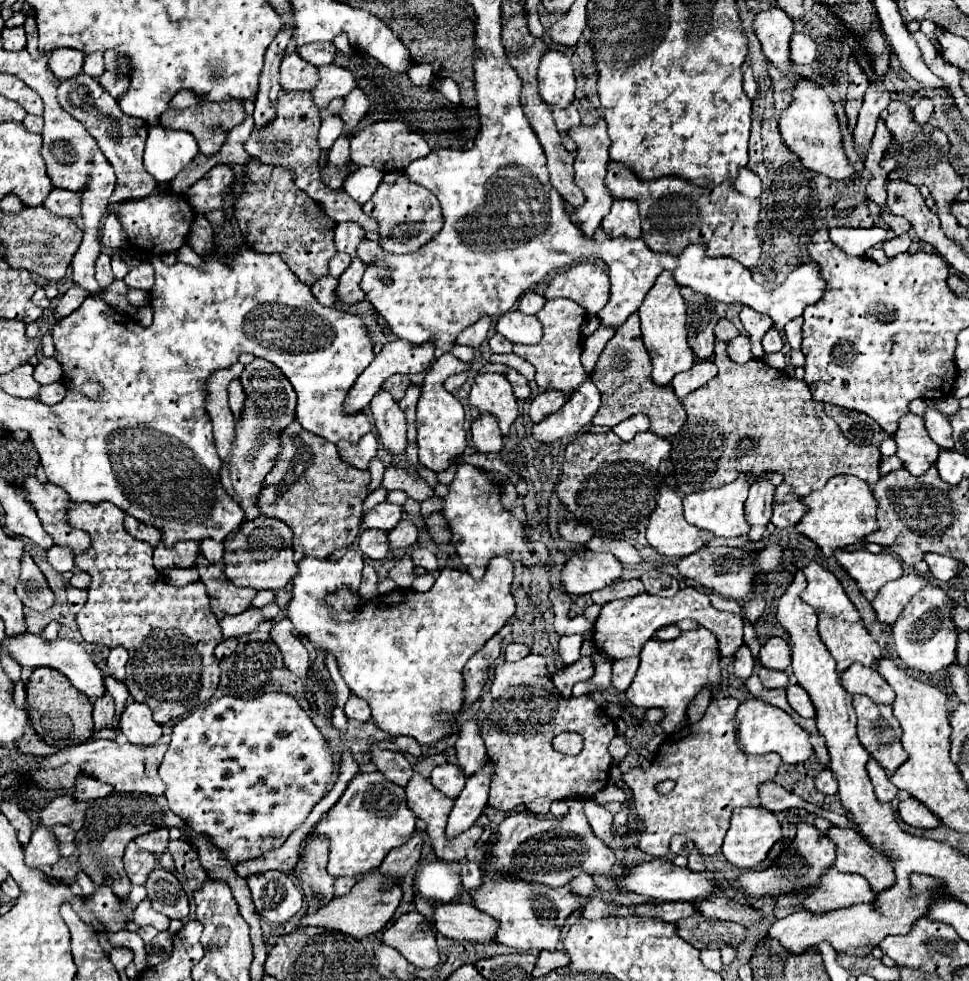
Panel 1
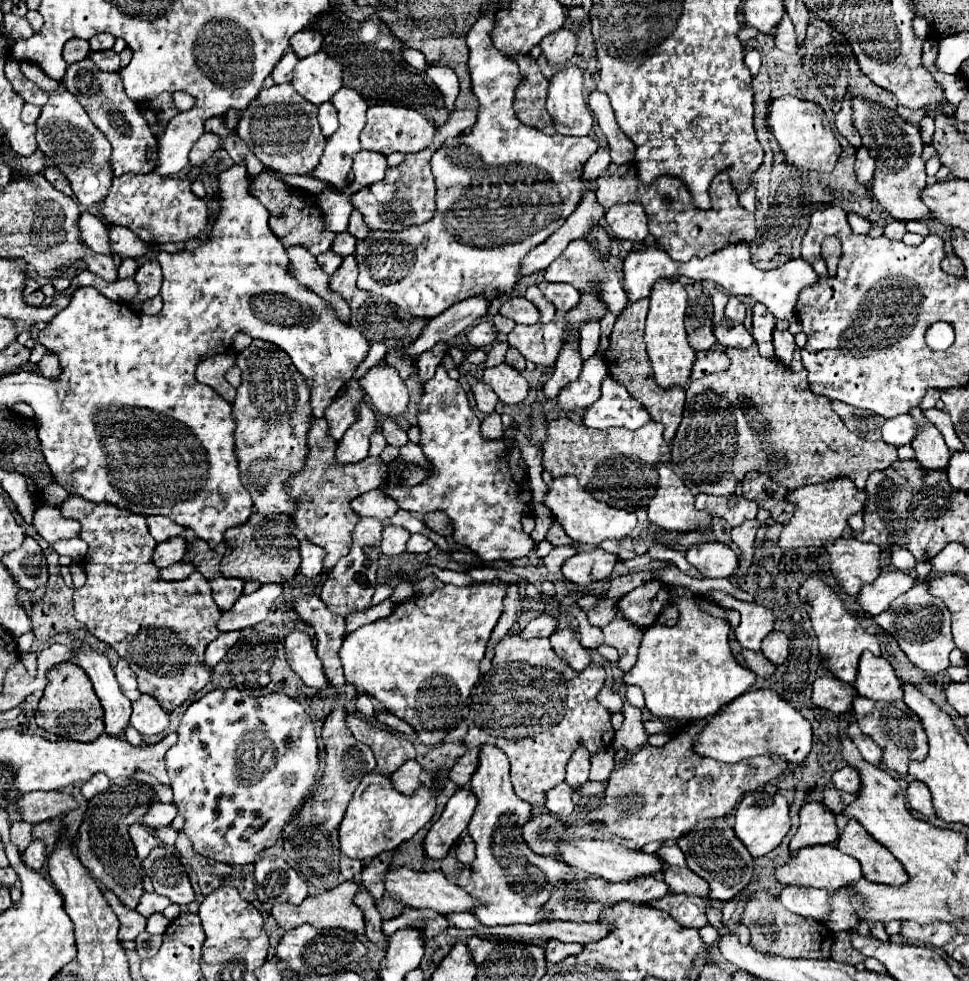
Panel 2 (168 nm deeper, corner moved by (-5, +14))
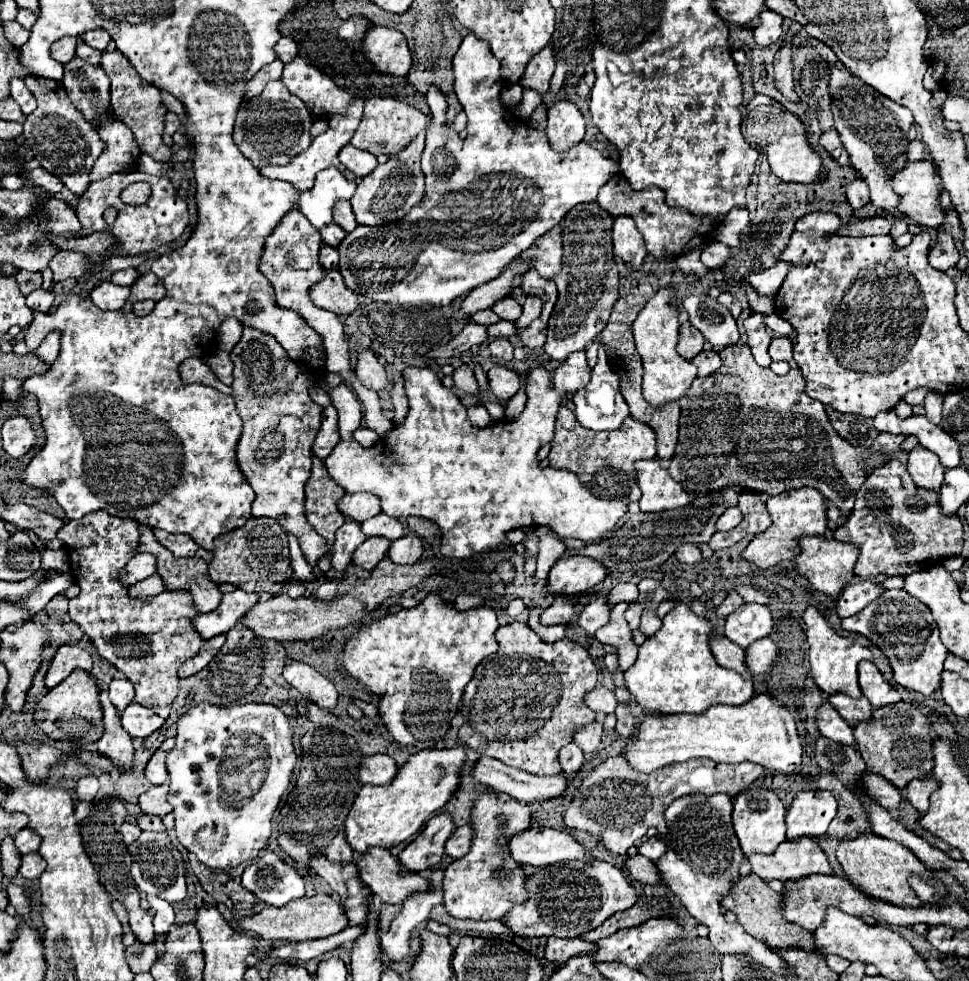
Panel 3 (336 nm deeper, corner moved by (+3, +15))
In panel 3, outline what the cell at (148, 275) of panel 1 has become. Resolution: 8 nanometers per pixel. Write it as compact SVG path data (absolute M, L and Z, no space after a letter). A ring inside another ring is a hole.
M147 272L147 274L141 274L141 280L137 280L137 284L133 284L133 294L129 298L129 304L125 304L125 312L131 310L131 306L137 302L137 300L161 300L165 296L165 288L161 284L161 280L153 274L153 272Z

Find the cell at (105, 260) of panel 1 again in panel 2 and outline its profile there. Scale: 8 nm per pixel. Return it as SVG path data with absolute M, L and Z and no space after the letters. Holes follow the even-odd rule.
M83 211L81 219L79 219L79 229L81 229L81 239L87 247L91 247L95 253L111 255L109 231L107 231L107 225L103 221L99 221L89 211Z

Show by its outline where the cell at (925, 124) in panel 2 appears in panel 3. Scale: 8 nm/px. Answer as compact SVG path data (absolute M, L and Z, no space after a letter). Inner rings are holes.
M913 140L913 142L909 144L905 156L907 156L907 160L915 162L915 160L923 160L923 158L927 156L927 152L925 152L925 146L923 146L919 140Z

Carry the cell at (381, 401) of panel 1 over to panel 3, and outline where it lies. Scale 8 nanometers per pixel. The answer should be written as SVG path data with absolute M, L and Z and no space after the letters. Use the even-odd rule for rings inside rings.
M359 344L357 348L357 366L355 374L361 378L361 382L377 392L387 388L387 370L379 364L375 352L371 348L363 348Z

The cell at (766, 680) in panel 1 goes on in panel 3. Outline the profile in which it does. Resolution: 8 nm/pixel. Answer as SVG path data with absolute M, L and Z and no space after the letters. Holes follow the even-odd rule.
M713 638L709 642L709 646L711 646L711 652L713 652L719 666L735 670L739 674L747 672L747 668L745 668L745 650L741 646L733 644L729 638Z

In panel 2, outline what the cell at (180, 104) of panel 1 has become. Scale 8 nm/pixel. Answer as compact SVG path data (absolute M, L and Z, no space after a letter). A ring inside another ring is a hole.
M185 91L173 93L173 99L175 99L175 107L177 107L179 111L187 111L187 109L191 109L191 107L195 105L195 97L191 97L191 95L185 93Z

